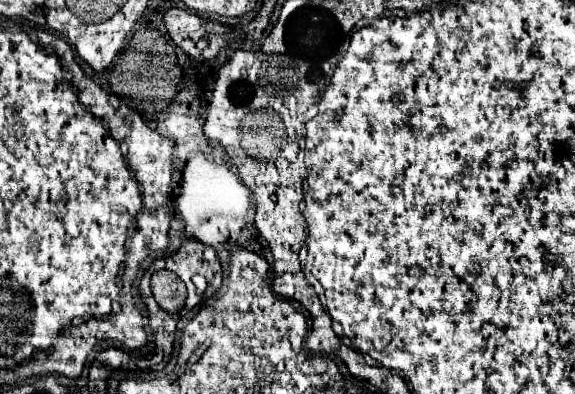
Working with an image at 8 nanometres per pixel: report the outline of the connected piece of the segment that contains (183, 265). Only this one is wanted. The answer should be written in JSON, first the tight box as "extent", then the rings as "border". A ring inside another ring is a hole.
{"extent":[165,240,221,308],"border":[[[187,240],[175,256],[165,258],[165,268],[173,270],[187,284],[187,290],[189,290],[187,308],[193,308],[203,298],[213,296],[221,286],[221,264],[219,264],[217,252],[211,246],[205,246],[195,240]],[[193,274],[201,274],[207,280],[207,290],[203,296],[197,296],[193,292],[193,284],[191,284]]]}

